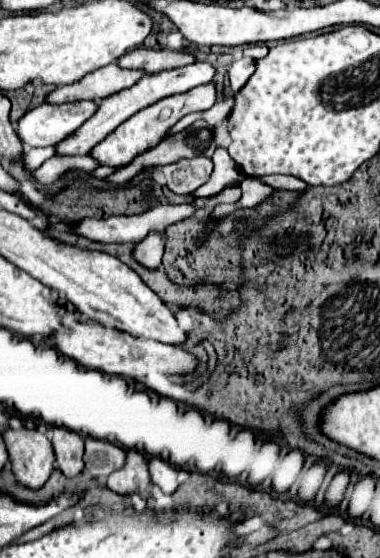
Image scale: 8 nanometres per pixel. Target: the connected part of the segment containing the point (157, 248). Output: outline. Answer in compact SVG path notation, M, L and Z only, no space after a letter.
M149 233L149 237L145 237L135 247L135 259L139 263L143 263L147 269L155 269L161 265L161 257L163 257L161 237L163 237L163 233Z

